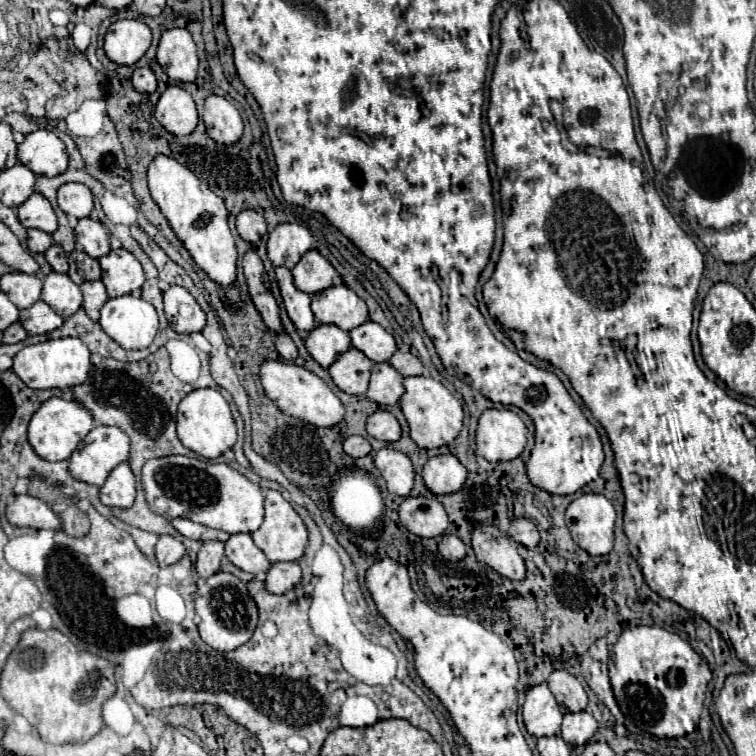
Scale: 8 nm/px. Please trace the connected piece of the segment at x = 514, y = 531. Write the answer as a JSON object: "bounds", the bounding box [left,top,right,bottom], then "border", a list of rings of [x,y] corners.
{"bounds":[508,519,540,549],"border":[[[514,519],[514,521],[510,523],[508,533],[510,533],[510,537],[512,537],[514,541],[522,543],[522,545],[528,547],[528,549],[536,547],[538,541],[540,541],[538,529],[536,529],[536,525],[534,525],[530,519]]]}

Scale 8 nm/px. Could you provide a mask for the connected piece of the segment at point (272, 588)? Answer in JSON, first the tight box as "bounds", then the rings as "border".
{"bounds":[266,561,302,593],"border":[[[296,561],[292,563],[274,563],[268,573],[266,573],[266,589],[270,593],[284,593],[284,591],[290,591],[294,589],[298,583],[300,583],[300,577],[302,577],[302,571],[300,571],[300,565]]]}

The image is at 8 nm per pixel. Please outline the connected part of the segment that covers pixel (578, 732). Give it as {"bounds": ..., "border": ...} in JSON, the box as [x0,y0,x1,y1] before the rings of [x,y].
{"bounds":[562,711,598,745],"border":[[[588,711],[566,713],[562,721],[562,739],[568,745],[584,745],[592,739],[596,729],[598,729],[598,723],[592,717],[592,713]]]}

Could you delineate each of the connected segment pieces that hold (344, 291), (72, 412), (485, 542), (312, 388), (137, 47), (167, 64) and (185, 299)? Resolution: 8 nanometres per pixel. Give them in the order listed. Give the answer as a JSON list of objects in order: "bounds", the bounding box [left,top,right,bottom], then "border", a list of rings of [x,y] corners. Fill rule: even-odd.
[{"bounds":[310,285,368,331],"border":[[[346,285],[328,287],[320,293],[314,293],[310,299],[316,323],[336,325],[344,331],[352,331],[368,321],[366,303]]]},{"bounds":[28,397,92,461],"border":[[[50,397],[40,405],[40,409],[32,415],[28,423],[28,443],[38,457],[46,461],[64,461],[68,459],[68,455],[72,455],[76,445],[84,439],[84,435],[88,435],[90,429],[92,415],[88,409],[82,409],[74,401],[66,401],[62,397]]]},{"bounds":[472,525,526,579],"border":[[[480,525],[472,531],[472,549],[478,561],[490,565],[494,571],[508,579],[522,579],[526,573],[524,559],[510,543],[508,535],[492,525]]]},{"bounds":[258,359,344,427],"border":[[[266,359],[260,365],[258,375],[260,375],[260,383],[262,383],[266,395],[286,415],[298,417],[316,427],[332,427],[344,417],[344,407],[342,407],[340,399],[330,391],[330,387],[320,377],[306,371],[304,367],[298,367],[298,365],[286,363],[286,361]]]},{"bounds":[104,19,150,65],"border":[[[126,19],[108,27],[104,37],[104,51],[106,57],[118,65],[134,65],[148,51],[150,43],[150,27],[142,21]]]},{"bounds":[156,29,198,83],"border":[[[168,29],[162,33],[156,61],[164,73],[180,83],[196,79],[198,73],[198,55],[192,35],[186,29]]]},{"bounds":[164,285,206,333],"border":[[[172,285],[164,291],[164,313],[170,327],[174,325],[176,333],[202,331],[206,325],[204,311],[180,285]]]}]

